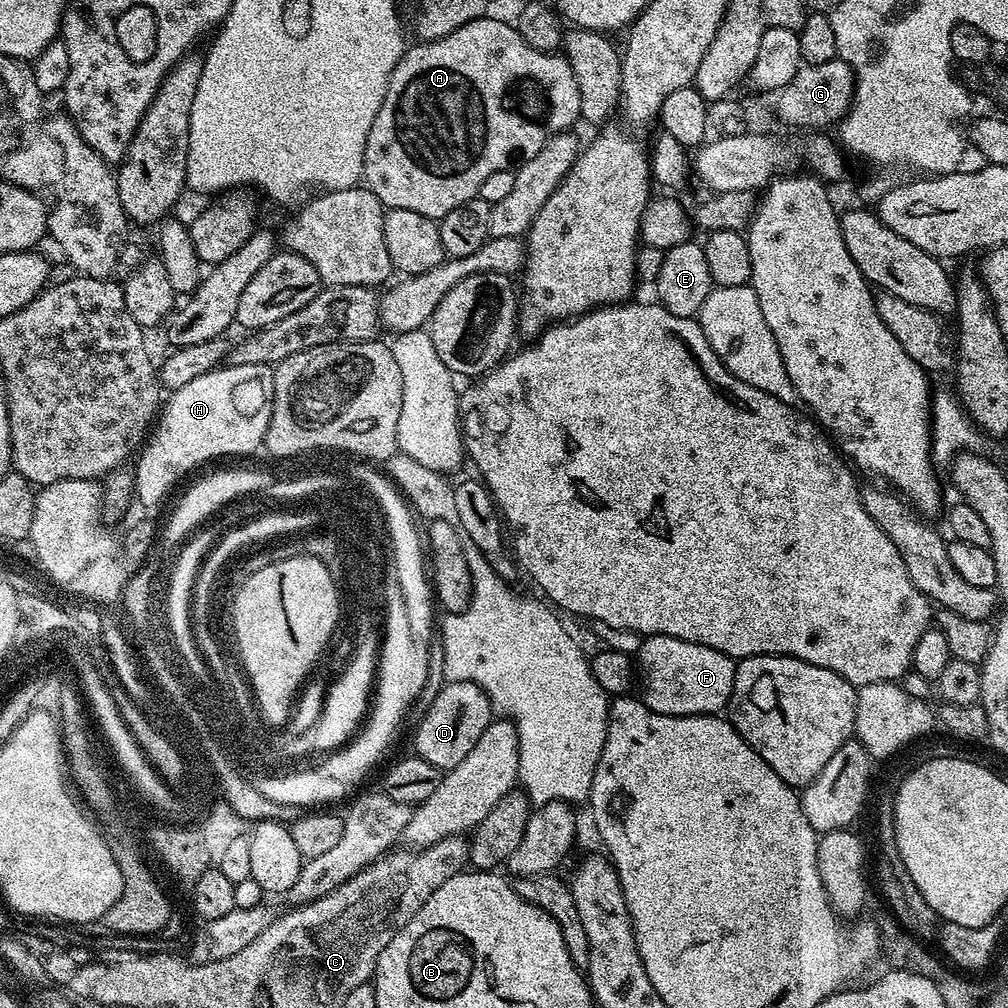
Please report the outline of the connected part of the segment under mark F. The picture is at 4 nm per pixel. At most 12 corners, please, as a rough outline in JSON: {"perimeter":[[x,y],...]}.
{"perimeter":[[673,636],[641,639],[650,710],[707,716],[732,698],[737,661]]}

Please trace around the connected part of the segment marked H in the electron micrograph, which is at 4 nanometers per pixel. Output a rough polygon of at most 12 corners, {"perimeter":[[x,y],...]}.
{"perimeter":[[228,364],[175,389],[139,449],[152,508],[191,468],[259,449],[273,369]]}

